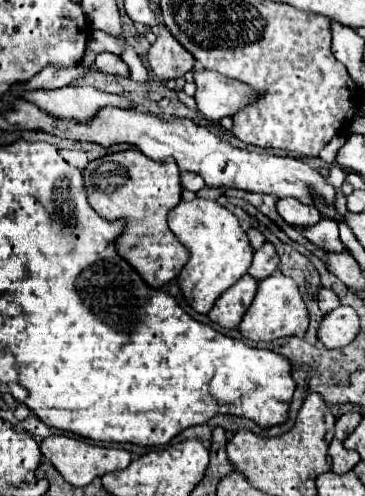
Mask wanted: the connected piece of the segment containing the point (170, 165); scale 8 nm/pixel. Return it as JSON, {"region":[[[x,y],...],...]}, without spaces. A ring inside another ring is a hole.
{"region":[[[138,149],[108,153],[88,163],[84,169],[84,183],[88,187],[88,201],[100,217],[126,219],[126,229],[116,239],[116,249],[146,279],[146,283],[160,289],[180,275],[190,259],[190,251],[170,231],[166,219],[168,211],[182,199],[180,169],[174,159],[152,161]]]}

